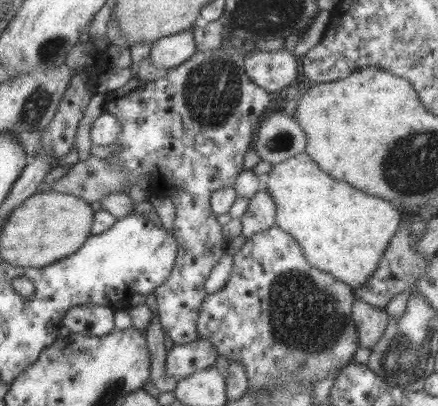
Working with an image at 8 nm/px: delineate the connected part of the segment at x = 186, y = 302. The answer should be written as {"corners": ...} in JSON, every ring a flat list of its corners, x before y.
{"corners":[[280,38,268,41,239,39,220,45,220,48,212,52,196,51,182,64,172,68,156,67,146,57,140,60,138,69,124,86,115,92,103,92,105,112,112,114,121,125,115,141,122,145,120,152,105,158,106,165,122,167,124,177,120,191,127,192,131,185,136,184,138,176,144,176,148,181,148,194,169,198,175,208,175,220,170,231,177,246,174,266,168,278,152,292,156,299,156,316,162,333,168,336,174,345,196,339,196,318,207,294,204,281,228,244,222,237,217,216,211,212,210,193,222,187,233,186,236,175,243,170,244,154,251,148,260,118,264,116,270,102,270,94,252,83,246,75,244,54,254,50,280,50,283,48,282,44,283,39]]}

